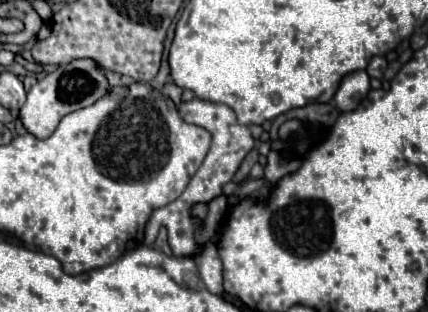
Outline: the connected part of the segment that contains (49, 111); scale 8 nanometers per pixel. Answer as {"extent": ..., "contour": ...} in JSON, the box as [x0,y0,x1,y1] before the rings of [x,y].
{"extent":[20,59,108,139],"contour":[[[90,59],[72,61],[68,65],[58,67],[56,71],[48,73],[42,81],[32,85],[26,103],[20,107],[20,121],[26,127],[26,131],[32,133],[36,139],[48,139],[64,115],[96,103],[106,91],[108,91],[108,81],[98,71],[94,61]]]}

